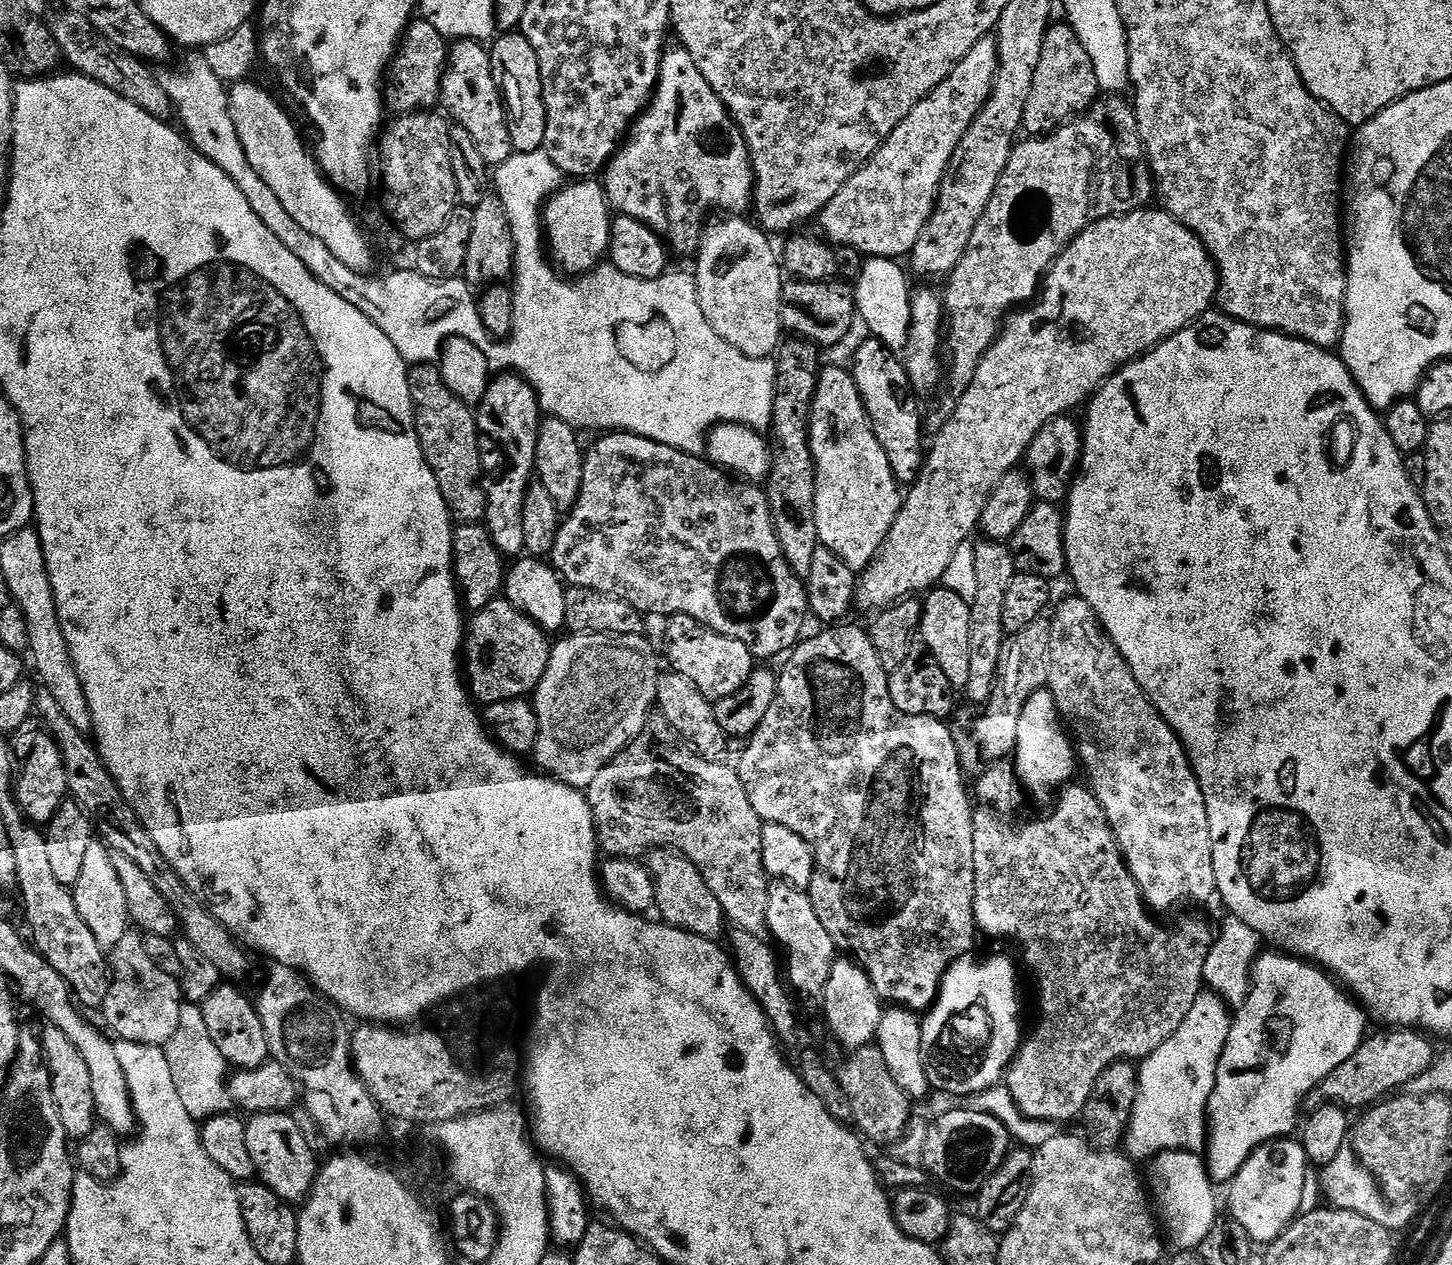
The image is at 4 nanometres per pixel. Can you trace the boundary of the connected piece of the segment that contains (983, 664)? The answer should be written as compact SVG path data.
M982 542L976 544L976 567L978 573L978 598L974 598L972 605L972 625L970 626L970 682L966 695L977 706L987 704L996 685L996 675L1000 669L1000 659L1004 653L1006 633L1002 626L1002 606L1006 606L1006 590L1010 590L1010 582L1018 575L1016 559L1012 557L1011 547L1004 542Z

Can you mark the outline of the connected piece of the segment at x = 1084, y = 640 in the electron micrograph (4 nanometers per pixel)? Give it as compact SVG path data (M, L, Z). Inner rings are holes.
M1072 594L1069 600L1064 600L1060 605L1058 604L1055 605L1055 608L1057 607L1056 617L1050 620L1052 630L1050 662L1052 665L1050 666L1046 688L1052 693L1061 717L1078 745L1078 760L1082 765L1082 772L1088 775L1087 787L1091 788L1092 793L1095 794L1098 802L1104 808L1104 813L1110 822L1113 834L1116 836L1120 852L1124 856L1124 862L1127 864L1134 882L1140 887L1140 895L1144 897L1144 903L1148 905L1149 909L1153 913L1160 914L1159 912L1168 912L1171 908L1180 908L1183 904L1204 904L1211 896L1217 895L1214 846L1210 838L1210 818L1206 814L1206 798L1202 794L1202 786L1194 774L1191 762L1188 760L1188 754L1181 746L1176 732L1165 722L1157 708L1152 705L1151 700L1142 690L1142 686L1138 686L1138 678L1134 678L1126 658L1122 658L1118 646L1114 646L1114 642L1104 631L1094 609L1079 594Z

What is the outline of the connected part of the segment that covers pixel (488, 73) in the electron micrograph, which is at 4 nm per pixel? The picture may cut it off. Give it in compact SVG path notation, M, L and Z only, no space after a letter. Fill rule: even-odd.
M457 40L448 49L448 65L444 67L444 77L440 87L442 108L451 123L462 127L477 144L488 166L499 166L513 154L508 133L508 114L496 85L492 57L489 49L478 40ZM452 115L452 116L451 116Z

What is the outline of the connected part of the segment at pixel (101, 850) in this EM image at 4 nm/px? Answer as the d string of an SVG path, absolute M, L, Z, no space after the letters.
M94 840L86 850L82 865L81 877L72 889L75 905L82 915L86 926L90 927L94 938L97 938L105 950L111 950L125 937L130 930L131 916L129 903L126 902L126 892L122 887L118 872L113 866L112 852L103 841Z

